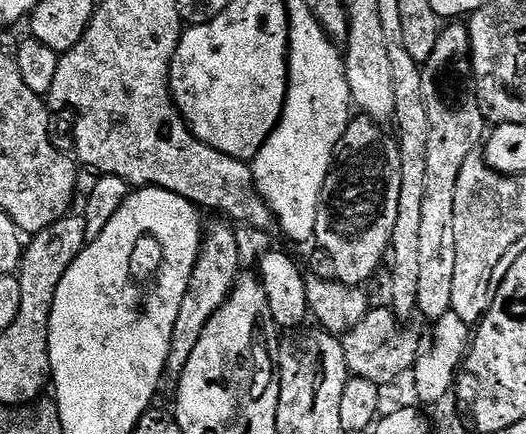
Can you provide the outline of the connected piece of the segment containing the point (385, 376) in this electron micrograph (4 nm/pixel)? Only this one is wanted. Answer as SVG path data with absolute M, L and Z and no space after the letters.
M369 308L368 313L349 333L340 337L342 355L346 355L346 367L351 376L358 379L370 379L370 383L387 387L392 385L404 372L415 366L421 352L420 341L408 329L400 329L401 322L391 308Z

